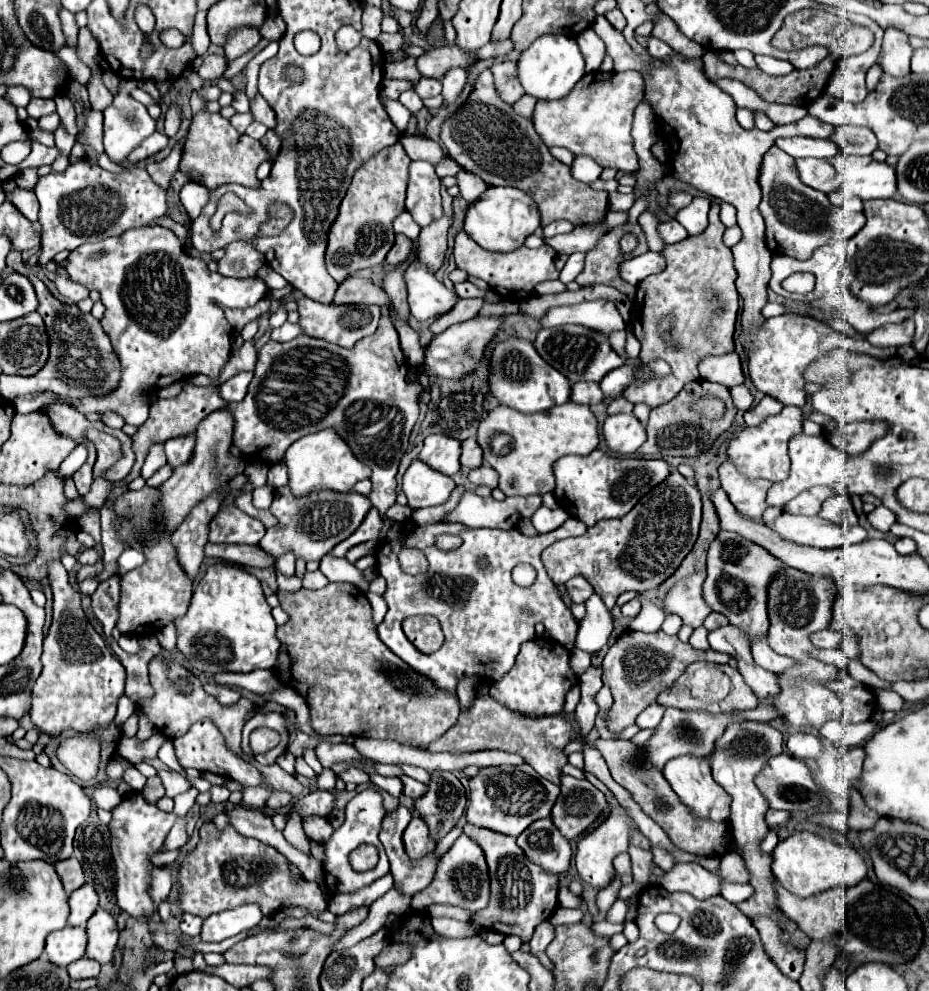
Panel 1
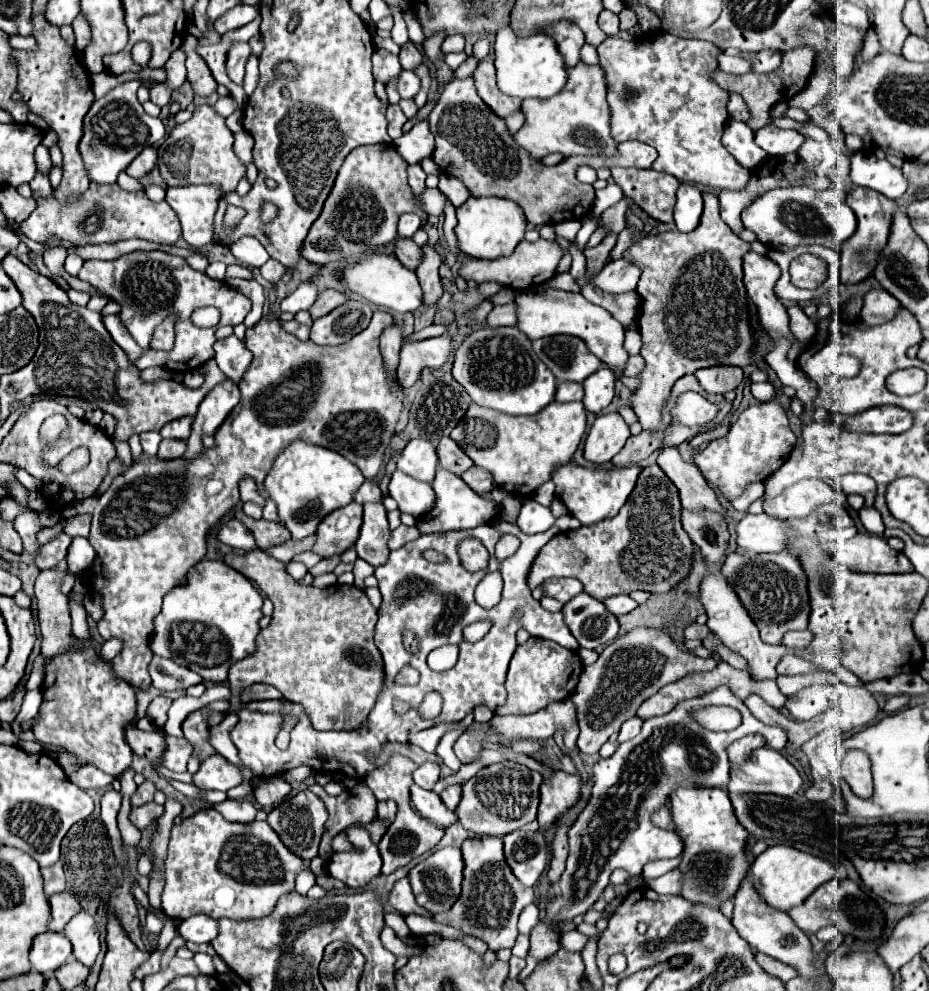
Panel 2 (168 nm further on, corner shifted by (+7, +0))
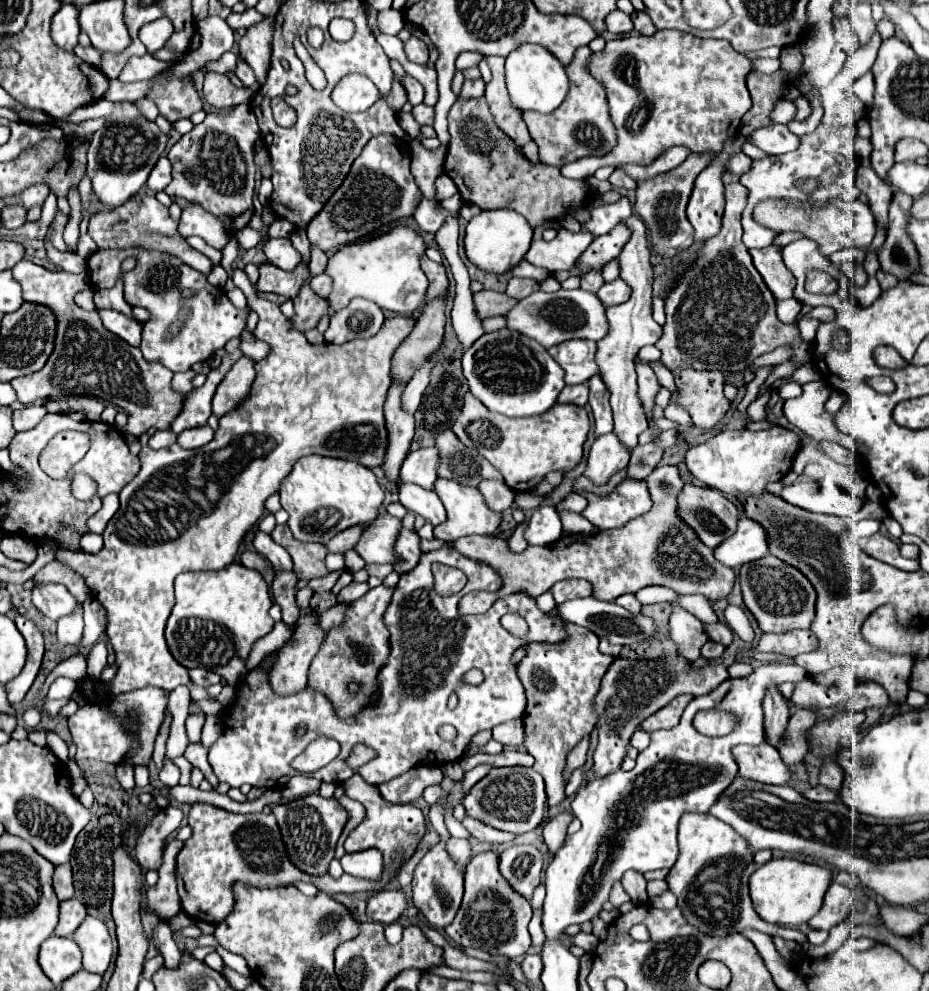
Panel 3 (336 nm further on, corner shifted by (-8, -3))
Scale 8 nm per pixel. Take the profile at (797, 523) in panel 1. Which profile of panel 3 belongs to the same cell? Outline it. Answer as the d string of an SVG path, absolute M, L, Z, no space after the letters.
M741 518L731 538L715 548L715 558L729 568L743 566L767 554L767 532L751 518Z

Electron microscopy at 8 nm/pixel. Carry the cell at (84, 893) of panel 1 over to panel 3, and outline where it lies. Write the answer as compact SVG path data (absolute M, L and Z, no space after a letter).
M71 898L71 900L65 900L59 904L59 924L55 928L55 936L71 936L79 924L85 920L87 916L87 908Z

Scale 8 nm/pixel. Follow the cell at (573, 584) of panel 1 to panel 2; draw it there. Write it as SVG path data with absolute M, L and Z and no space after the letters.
M548 579L542 583L542 593L546 597L554 597L560 603L570 601L576 593L582 591L582 583L578 579Z

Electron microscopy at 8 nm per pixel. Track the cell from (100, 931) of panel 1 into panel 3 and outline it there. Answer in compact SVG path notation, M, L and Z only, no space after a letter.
M87 916L83 924L73 932L73 940L83 952L83 968L87 972L103 974L109 968L113 956L113 944L103 920Z

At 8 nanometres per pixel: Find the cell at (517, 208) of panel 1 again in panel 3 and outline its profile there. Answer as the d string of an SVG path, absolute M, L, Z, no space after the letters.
M507 208L483 210L481 214L473 216L467 224L465 254L477 268L493 274L503 274L523 260L523 256L529 250L531 238L533 238L531 224L527 224L527 220L517 212L511 212Z

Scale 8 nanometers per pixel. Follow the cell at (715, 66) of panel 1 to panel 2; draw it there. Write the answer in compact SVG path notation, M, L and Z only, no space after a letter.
M802 45L798 49L792 49L788 53L782 55L782 65L772 71L772 73L746 73L746 75L730 75L730 73L724 73L724 71L714 71L712 73L712 79L726 91L730 93L738 93L746 107L750 109L752 117L746 121L754 131L756 129L762 129L766 127L766 113L772 109L772 105L780 103L780 101L790 101L796 93L800 93L806 83L808 83L808 77L812 75L814 71L814 49L808 47L808 45Z

